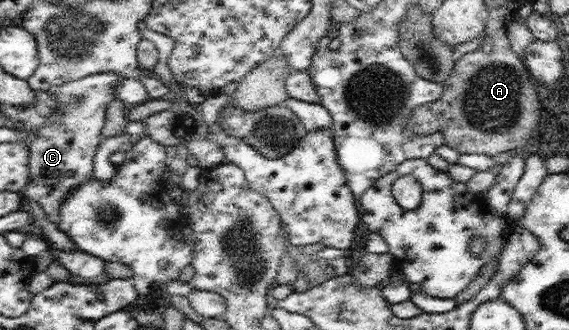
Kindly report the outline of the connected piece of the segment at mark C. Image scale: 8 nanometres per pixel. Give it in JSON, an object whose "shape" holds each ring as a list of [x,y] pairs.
{"shape":[[[98,73],[65,82],[50,90],[57,100],[59,119],[42,125],[29,148],[29,179],[22,193],[25,200],[34,200],[45,210],[48,220],[57,224],[65,196],[93,176],[93,158],[102,141],[105,109],[115,99],[115,88],[125,76]]]}

